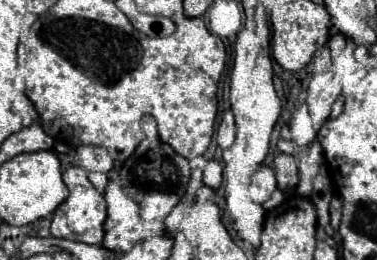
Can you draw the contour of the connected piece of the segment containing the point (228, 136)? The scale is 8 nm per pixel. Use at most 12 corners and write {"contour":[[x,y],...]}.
{"contour":[[225,112],[217,128],[217,144],[229,148],[235,142],[235,120]]}

